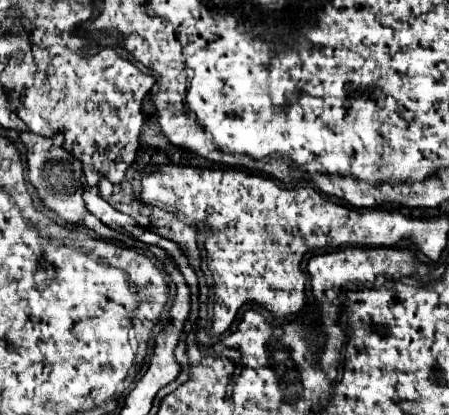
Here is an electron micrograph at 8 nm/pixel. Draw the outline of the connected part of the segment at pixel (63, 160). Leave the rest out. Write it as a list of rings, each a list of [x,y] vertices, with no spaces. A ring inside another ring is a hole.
[[[25,131],[25,133],[21,133],[21,143],[27,149],[25,157],[27,157],[27,169],[29,169],[29,183],[35,187],[39,199],[43,201],[43,205],[47,209],[55,211],[65,223],[83,225],[87,229],[93,229],[101,239],[111,239],[111,241],[129,245],[129,235],[123,235],[123,233],[117,233],[117,231],[105,227],[97,217],[93,217],[89,211],[85,211],[83,197],[81,197],[83,195],[81,163],[77,163],[77,159],[61,147],[61,143],[63,143],[61,135],[41,137],[41,135]]]

